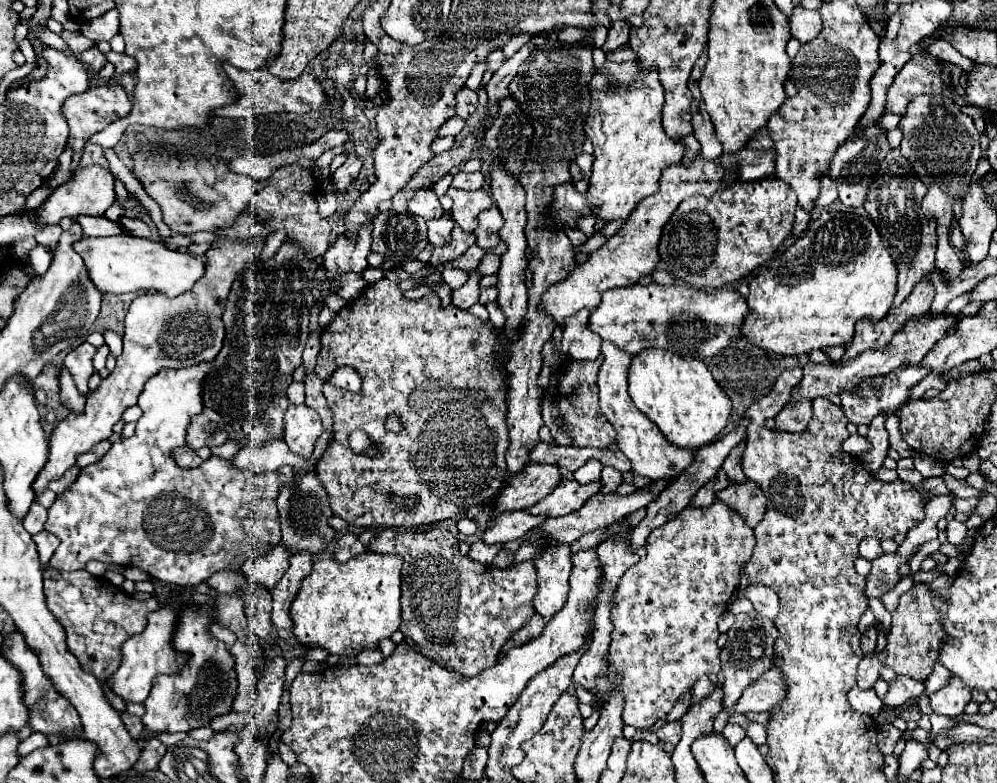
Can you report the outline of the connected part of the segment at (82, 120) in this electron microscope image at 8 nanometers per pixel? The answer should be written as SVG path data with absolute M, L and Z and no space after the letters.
M121 85L91 87L81 95L69 97L63 105L69 123L69 137L75 139L89 139L109 123L127 117L129 111L131 99Z

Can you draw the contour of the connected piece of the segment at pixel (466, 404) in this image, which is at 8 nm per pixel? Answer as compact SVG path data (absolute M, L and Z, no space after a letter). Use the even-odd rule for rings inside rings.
M383 277L381 281L377 281L375 285L367 285L367 289L355 297L353 301L349 301L337 315L335 319L329 323L329 327L323 331L321 335L321 351L317 355L317 365L315 365L315 373L323 383L323 395L327 397L327 405L333 411L333 441L329 443L329 447L325 449L325 453L321 455L315 473L319 477L319 481L323 483L327 495L329 495L329 505L333 509L335 515L339 515L341 519L345 519L347 523L355 525L355 527L369 527L369 529L377 529L377 527L393 527L393 529L411 529L411 527L419 527L419 525L431 525L443 519L451 519L451 517L465 517L467 509L473 507L475 503L481 501L489 501L497 495L497 491L501 489L505 477L507 477L507 465L505 465L505 453L509 449L509 433L507 433L507 425L505 425L505 369L503 365L499 365L501 359L505 357L495 357L493 349L501 347L499 343L499 333L493 331L493 325L489 321L481 321L477 317L473 317L469 311L457 309L455 305L447 305L441 307L439 295L435 291L431 291L429 295L413 301L413 299L405 299L405 295L401 293L397 281L391 281L387 277ZM339 365L351 365L359 371L361 379L363 379L363 387L359 393L349 393L343 389L337 389L333 385L327 383L329 375L339 367ZM389 415L397 415L403 429L401 431L389 431L387 429L387 417ZM353 431L365 431L369 435L371 441L377 441L383 447L381 457L377 459L369 459L365 455L357 455L351 445L349 445L349 435Z

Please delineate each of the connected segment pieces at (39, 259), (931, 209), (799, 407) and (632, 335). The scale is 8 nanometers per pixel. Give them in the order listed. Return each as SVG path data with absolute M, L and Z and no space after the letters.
M37 245L37 247L31 251L29 265L31 265L31 269L33 269L33 273L35 273L37 277L45 275L47 269L49 269L49 265L51 265L51 253L49 253L49 249L47 249L45 245Z
M917 95L909 101L905 115L899 121L899 129L903 133L901 139L901 155L913 165L917 179L927 187L927 195L923 197L923 213L937 223L937 267L947 273L957 273L963 265L959 261L957 251L949 243L949 231L953 221L953 205L955 201L967 193L975 167L981 159L981 141L979 131L969 115L961 113L959 105L955 105L945 95Z
M807 399L797 401L789 407L785 407L775 417L775 431L791 431L791 433L803 433L811 421L811 403Z
M651 283L645 287L631 285L621 289L609 289L603 293L599 307L589 317L589 329L593 329L593 333L597 333L603 341L611 341L615 347L631 355L637 355L641 349L647 349L647 347L659 347L683 357L705 359L705 357L717 355L723 347L727 347L727 341L731 337L739 335L739 327L747 311L749 309L745 299L733 287L723 287L723 289L705 293L691 285L659 285L659 283Z

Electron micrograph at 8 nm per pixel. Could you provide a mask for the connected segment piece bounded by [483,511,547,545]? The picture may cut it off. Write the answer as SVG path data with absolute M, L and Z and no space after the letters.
M513 511L503 513L497 517L497 521L489 521L489 527L483 535L483 543L495 545L495 543L509 543L519 537L523 537L527 531L539 527L547 517L527 515L525 511Z

